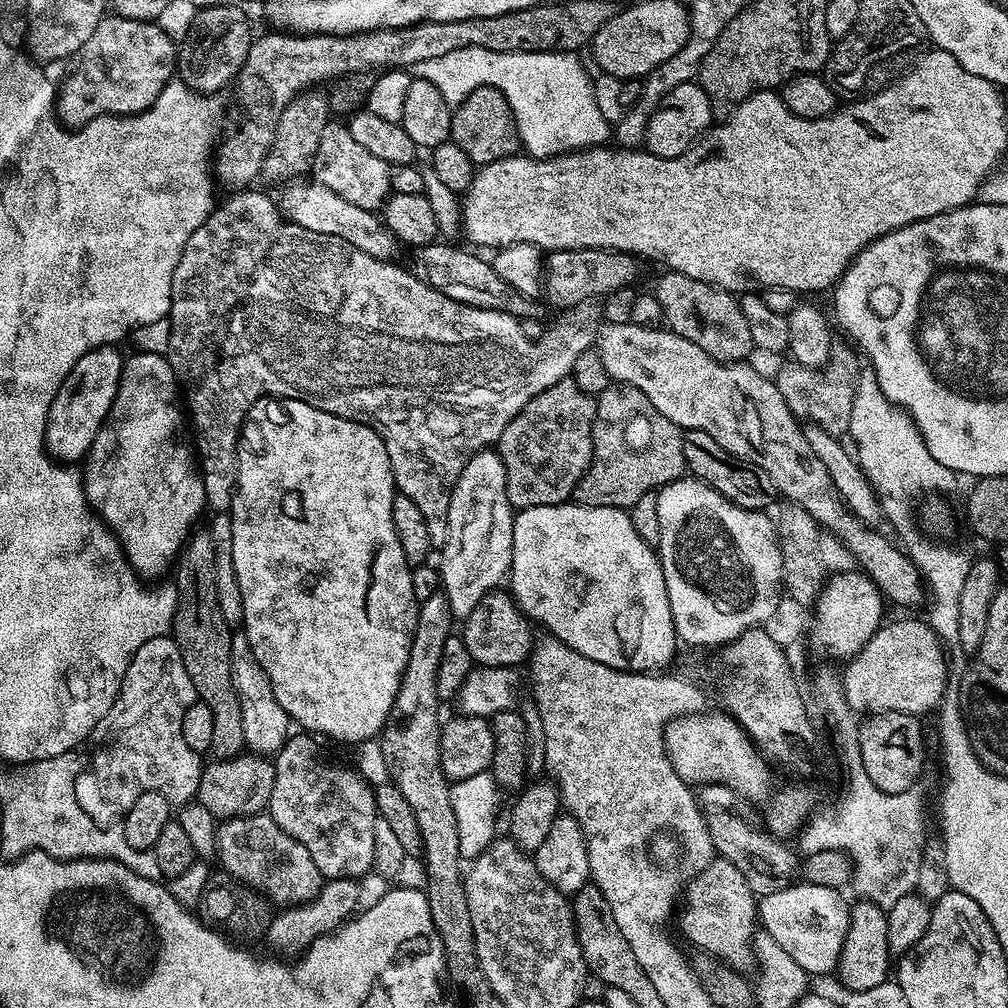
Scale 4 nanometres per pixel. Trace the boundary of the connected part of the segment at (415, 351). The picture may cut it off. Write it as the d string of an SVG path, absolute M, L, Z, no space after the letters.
M235 191L230 200L221 208L219 205L208 215L208 221L184 244L172 283L172 325L167 357L170 366L176 371L176 379L180 381L183 395L186 397L186 408L190 413L191 427L194 429L194 451L198 457L200 475L204 478L207 507L216 514L224 514L231 509L238 474L236 450L240 447L240 434L244 430L249 410L265 398L301 400L318 410L326 410L326 414L371 424L379 432L384 439L386 454L390 454L390 466L399 495L410 498L410 502L418 505L418 510L422 510L422 518L426 518L426 526L430 529L433 549L443 549L448 537L450 498L466 462L470 462L470 458L479 452L491 449L499 441L502 430L506 430L514 414L518 414L518 410L522 410L522 406L526 406L530 398L542 394L542 390L554 386L554 382L565 379L571 373L574 362L578 362L578 354L593 347L598 324L588 316L572 316L569 320L558 321L553 328L551 325L540 340L531 340L526 338L517 317L498 310L475 308L454 298L446 298L446 294L431 288L407 267L399 268L392 260L374 258L358 250L358 246L350 246L350 242L342 238L334 238L330 234L316 234L314 230L306 230L293 224L282 215L273 197L271 200L264 192L252 191Z

